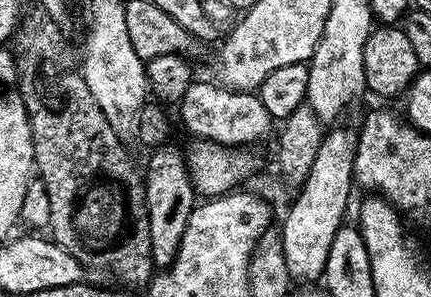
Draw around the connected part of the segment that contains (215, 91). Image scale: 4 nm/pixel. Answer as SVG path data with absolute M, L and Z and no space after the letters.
M194 81L185 90L179 104L181 123L190 131L190 136L198 139L210 139L212 143L221 143L224 147L244 147L253 145L269 131L271 120L267 109L263 109L256 94L247 91L230 91L216 82L201 83Z

